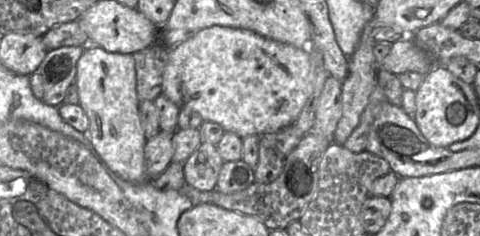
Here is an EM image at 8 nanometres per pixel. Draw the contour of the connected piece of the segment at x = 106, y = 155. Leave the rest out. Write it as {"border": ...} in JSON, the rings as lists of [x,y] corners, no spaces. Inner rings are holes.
{"border":[[[88,45],[76,65],[75,84],[79,103],[88,117],[87,135],[93,152],[106,168],[132,183],[149,181],[144,146],[146,137],[139,118],[136,72],[132,54],[109,52]]]}

